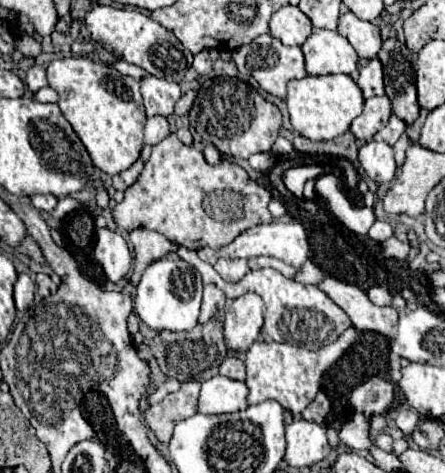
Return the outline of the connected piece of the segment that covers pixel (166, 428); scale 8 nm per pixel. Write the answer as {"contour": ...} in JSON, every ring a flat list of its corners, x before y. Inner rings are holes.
{"contour":[[199,381,181,383,181,389,177,393,169,393,161,403,151,405,145,411,145,423,153,429,159,441,169,443,175,419,185,419,187,415,195,413,199,387]]}

